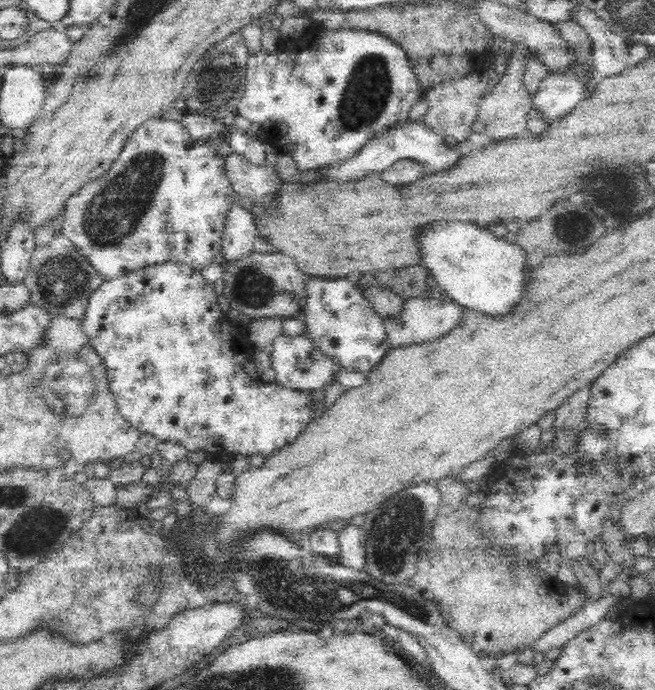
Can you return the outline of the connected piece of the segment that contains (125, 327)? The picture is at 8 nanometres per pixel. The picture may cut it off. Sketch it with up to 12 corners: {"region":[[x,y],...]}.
{"region":[[162,260],[104,281],[83,331],[159,441],[269,456],[311,396],[254,379],[248,326]]}

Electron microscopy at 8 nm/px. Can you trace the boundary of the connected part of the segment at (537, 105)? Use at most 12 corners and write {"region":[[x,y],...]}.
{"region":[[548,73],[532,112],[562,124],[584,98],[572,73]]}

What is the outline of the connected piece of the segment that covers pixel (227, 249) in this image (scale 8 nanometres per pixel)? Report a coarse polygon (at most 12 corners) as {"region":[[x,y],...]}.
{"region":[[237,199],[227,216],[221,252],[229,263],[253,252],[254,217]]}

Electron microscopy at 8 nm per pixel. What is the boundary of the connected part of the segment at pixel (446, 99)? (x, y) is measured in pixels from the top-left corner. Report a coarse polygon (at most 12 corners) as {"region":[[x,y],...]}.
{"region":[[491,67],[426,92],[422,122],[461,143],[481,100],[504,80]]}

